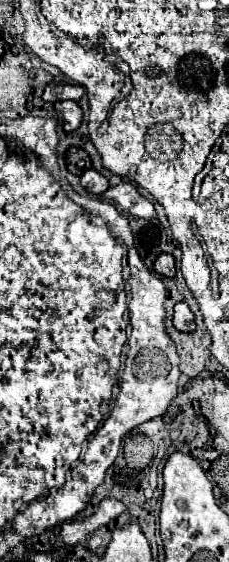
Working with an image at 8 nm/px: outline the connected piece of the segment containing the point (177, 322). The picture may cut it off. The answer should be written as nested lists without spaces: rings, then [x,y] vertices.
[[[177,303],[175,305],[175,315],[173,315],[173,325],[183,331],[183,333],[191,333],[195,331],[195,315],[193,311],[189,309],[187,303]]]

